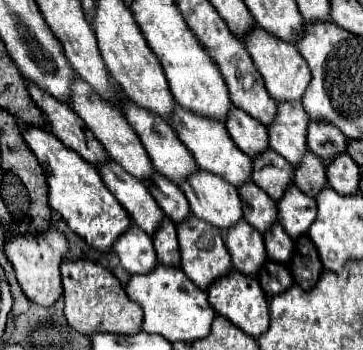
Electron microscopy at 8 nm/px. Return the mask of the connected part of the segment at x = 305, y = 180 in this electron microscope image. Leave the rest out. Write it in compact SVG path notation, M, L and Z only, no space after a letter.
M306 152L294 170L294 184L308 196L316 196L316 190L320 190L320 186L326 186L324 162L316 154Z

